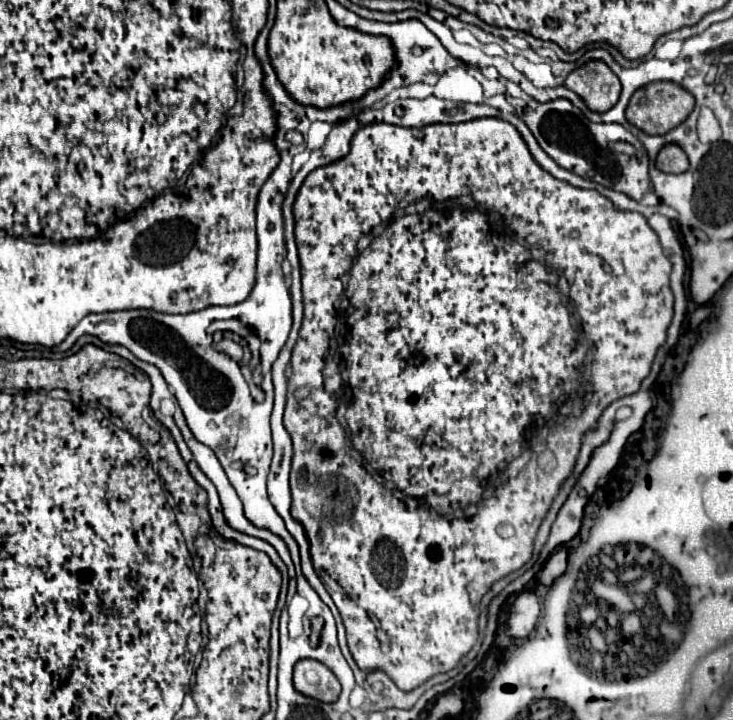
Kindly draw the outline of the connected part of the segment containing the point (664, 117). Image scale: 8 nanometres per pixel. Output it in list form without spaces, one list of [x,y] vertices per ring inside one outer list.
[[[657,81],[657,83],[645,85],[633,93],[629,107],[627,107],[627,121],[649,135],[663,135],[663,133],[671,131],[673,127],[681,125],[675,121],[685,121],[689,117],[689,113],[693,111],[693,107],[695,107],[695,97],[687,89],[683,89],[681,85],[677,85],[673,81]]]

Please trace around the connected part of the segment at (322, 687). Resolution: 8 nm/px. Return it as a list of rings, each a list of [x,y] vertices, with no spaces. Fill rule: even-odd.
[[[301,659],[293,669],[293,687],[305,697],[321,703],[335,703],[341,693],[337,677],[315,659]]]

